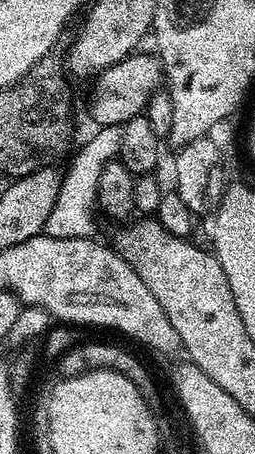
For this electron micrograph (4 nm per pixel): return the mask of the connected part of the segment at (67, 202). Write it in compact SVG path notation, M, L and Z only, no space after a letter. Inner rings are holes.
M105 125L94 130L96 133L80 147L74 150L75 158L71 166L63 173L61 195L57 195L57 203L53 203L53 211L49 211L46 236L57 239L77 239L92 236L96 231L97 218L97 179L101 179L103 166L116 160L121 147L122 128L118 125Z

